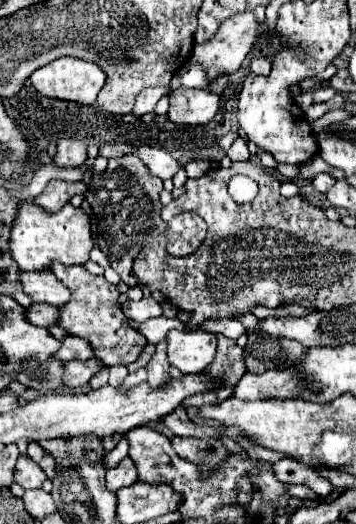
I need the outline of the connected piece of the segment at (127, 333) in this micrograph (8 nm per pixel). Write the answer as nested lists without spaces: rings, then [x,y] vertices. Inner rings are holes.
[[[55,263],[55,267],[51,267],[55,277],[65,283],[71,289],[71,301],[67,305],[61,305],[61,319],[59,325],[65,327],[67,331],[71,331],[71,335],[77,335],[81,339],[87,339],[93,345],[95,357],[101,359],[103,363],[111,365],[129,365],[133,361],[137,361],[137,357],[141,355],[143,347],[147,345],[147,339],[129,325],[127,317],[123,315],[117,299],[119,299],[119,291],[115,285],[111,285],[105,277],[97,277],[91,275],[85,267],[59,267],[59,263]]]

